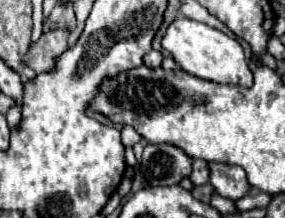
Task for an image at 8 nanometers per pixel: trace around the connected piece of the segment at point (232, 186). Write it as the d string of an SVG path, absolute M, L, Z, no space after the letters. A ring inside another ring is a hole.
M207 163L209 165L209 181L221 197L237 201L239 197L251 191L245 171L241 167L225 165L225 163Z

